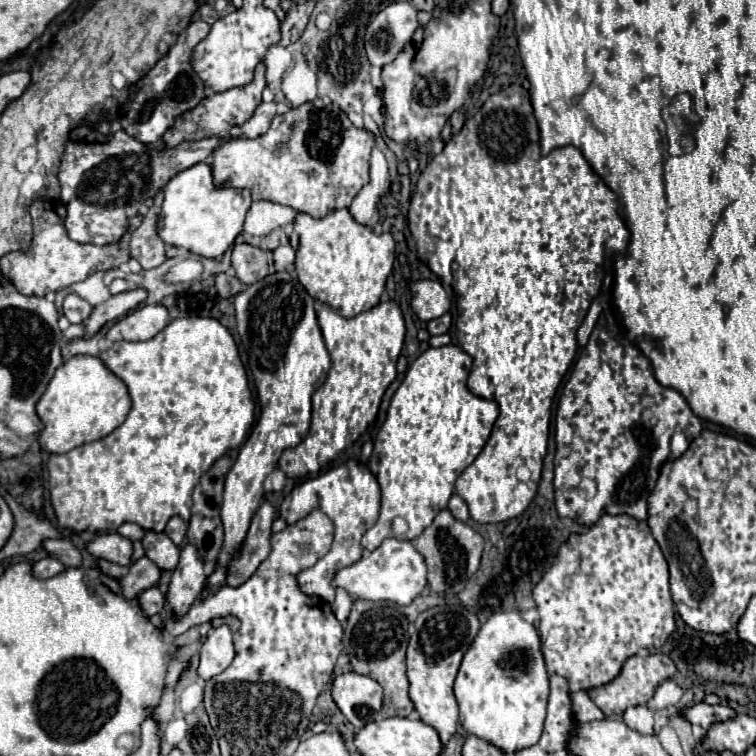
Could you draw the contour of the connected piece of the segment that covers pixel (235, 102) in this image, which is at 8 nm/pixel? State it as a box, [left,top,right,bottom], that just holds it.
[162,64,266,148]

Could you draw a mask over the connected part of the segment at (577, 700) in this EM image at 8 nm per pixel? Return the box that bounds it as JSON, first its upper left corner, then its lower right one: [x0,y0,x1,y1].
[572,692,606,722]

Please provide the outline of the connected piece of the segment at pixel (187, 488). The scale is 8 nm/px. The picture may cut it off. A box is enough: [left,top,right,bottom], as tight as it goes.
[48,316,254,532]

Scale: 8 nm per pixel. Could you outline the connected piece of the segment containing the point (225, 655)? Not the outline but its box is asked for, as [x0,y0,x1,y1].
[198,626,234,680]

